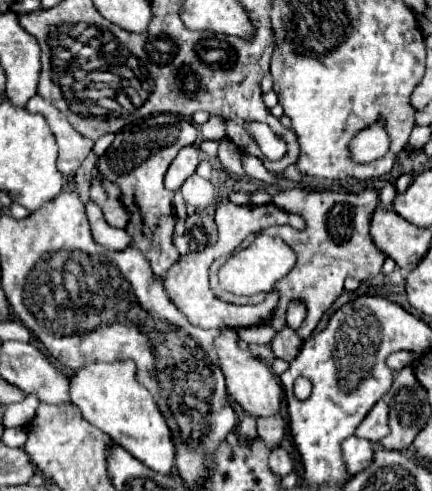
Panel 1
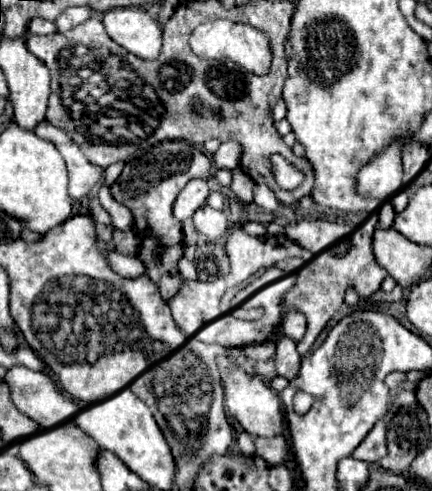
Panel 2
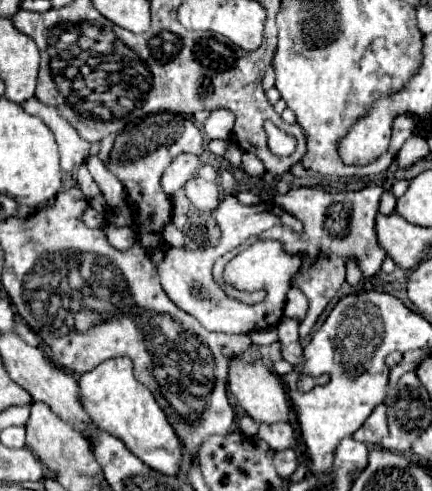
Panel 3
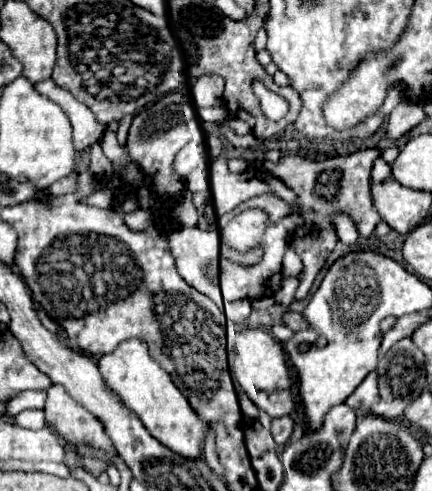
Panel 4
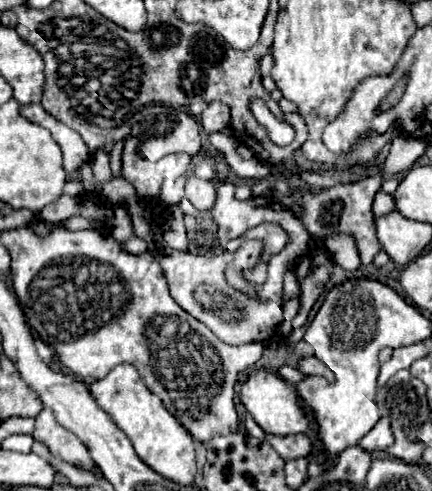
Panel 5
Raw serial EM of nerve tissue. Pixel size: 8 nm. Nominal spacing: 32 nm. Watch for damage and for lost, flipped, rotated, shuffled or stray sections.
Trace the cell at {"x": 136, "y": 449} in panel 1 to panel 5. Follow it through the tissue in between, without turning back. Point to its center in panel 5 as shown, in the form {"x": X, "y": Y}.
{"x": 159, "y": 440}

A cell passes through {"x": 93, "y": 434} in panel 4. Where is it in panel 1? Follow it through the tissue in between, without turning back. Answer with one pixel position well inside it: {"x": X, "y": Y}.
{"x": 74, "y": 453}

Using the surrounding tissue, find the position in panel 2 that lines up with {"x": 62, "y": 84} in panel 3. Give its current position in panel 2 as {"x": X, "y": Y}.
{"x": 72, "y": 109}

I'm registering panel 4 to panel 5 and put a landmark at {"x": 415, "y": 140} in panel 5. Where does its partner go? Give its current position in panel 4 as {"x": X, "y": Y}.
{"x": 415, "y": 109}

